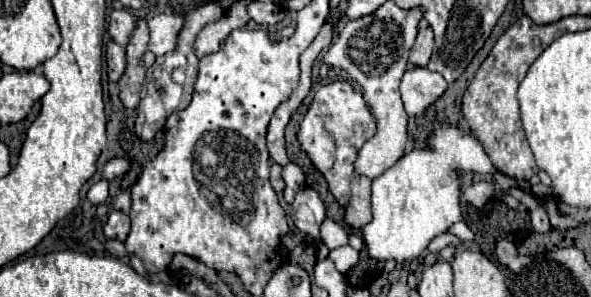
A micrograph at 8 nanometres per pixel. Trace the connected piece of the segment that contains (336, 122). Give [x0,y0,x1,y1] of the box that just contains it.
[297,81,377,205]

